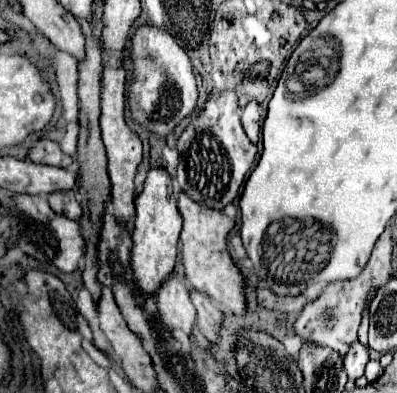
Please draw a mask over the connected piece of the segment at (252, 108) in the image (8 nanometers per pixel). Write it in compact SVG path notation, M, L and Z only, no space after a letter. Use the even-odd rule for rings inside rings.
M250 101L242 109L242 127L252 143L258 141L258 131L260 131L260 105L258 101Z

